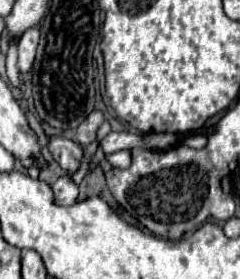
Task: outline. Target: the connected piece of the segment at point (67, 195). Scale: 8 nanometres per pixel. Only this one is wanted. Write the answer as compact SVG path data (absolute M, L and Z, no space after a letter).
M61 176L53 186L53 198L55 198L55 204L61 204L61 206L69 206L77 200L77 194L79 194L79 188L73 184L73 180L69 176Z

